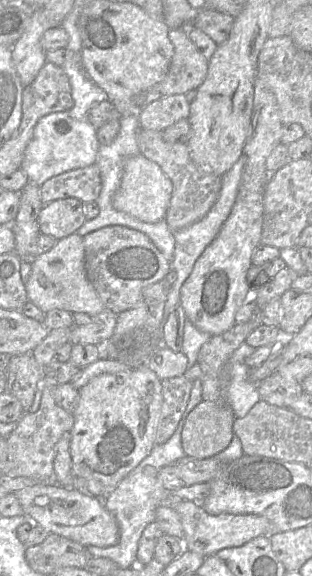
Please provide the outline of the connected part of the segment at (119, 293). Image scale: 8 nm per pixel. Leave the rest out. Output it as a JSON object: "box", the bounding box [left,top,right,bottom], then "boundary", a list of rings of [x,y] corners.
{"box":[83,225,170,314],"boundary":[[[120,225],[107,226],[83,237],[87,278],[93,285],[106,310],[119,314],[143,300],[142,291],[148,285],[163,280],[170,270],[170,262],[144,233]]]}

